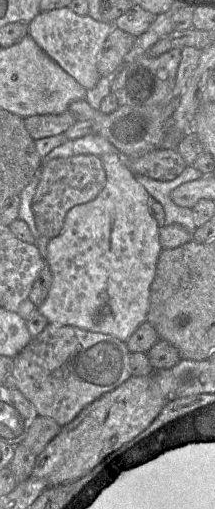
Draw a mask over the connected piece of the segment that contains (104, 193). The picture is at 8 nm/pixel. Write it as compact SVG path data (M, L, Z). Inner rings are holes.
M120 154L100 157L106 173L106 184L98 196L72 207L66 214L58 236L49 240L45 261L52 273L48 295L37 310L50 324L71 325L88 331L111 335L126 342L147 321L150 288L160 255L160 226L150 214L149 193L135 179Z

